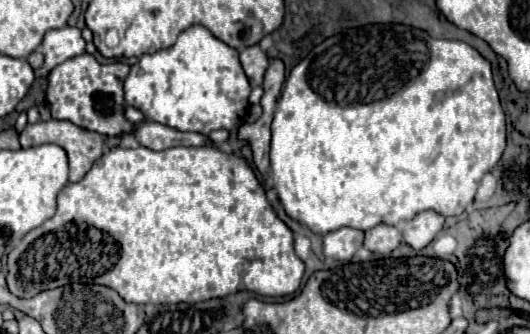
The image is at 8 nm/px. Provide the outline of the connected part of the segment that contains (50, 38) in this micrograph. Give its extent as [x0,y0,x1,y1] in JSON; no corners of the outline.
[36,26,86,76]

